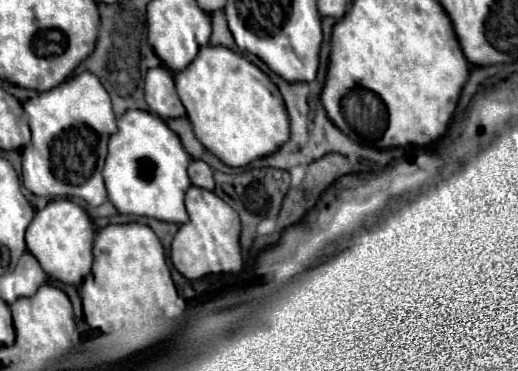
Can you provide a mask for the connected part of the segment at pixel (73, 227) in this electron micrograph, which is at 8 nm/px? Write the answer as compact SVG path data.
M62 197L50 201L34 215L26 229L26 247L38 259L48 277L70 285L82 285L82 279L90 273L92 267L94 233L96 229L88 213L78 203Z

